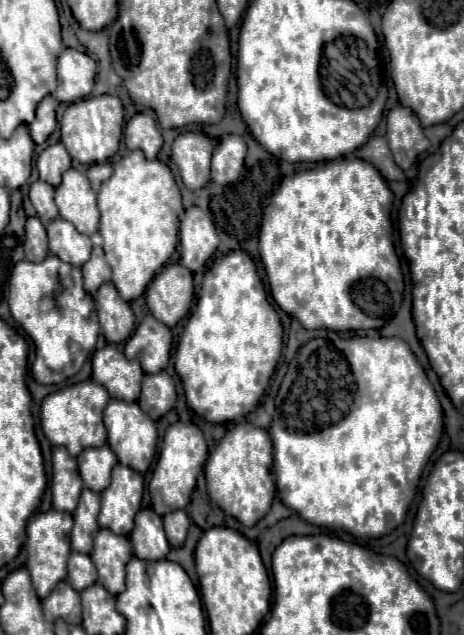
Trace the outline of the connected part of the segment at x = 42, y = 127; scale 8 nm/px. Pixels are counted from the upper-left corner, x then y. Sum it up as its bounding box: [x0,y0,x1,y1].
[29,96,57,144]

